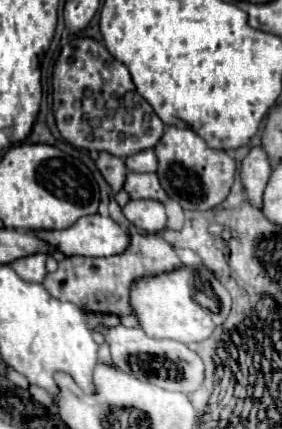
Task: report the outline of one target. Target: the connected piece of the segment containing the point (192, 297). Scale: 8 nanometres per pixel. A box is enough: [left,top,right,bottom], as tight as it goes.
[130,265,230,343]

